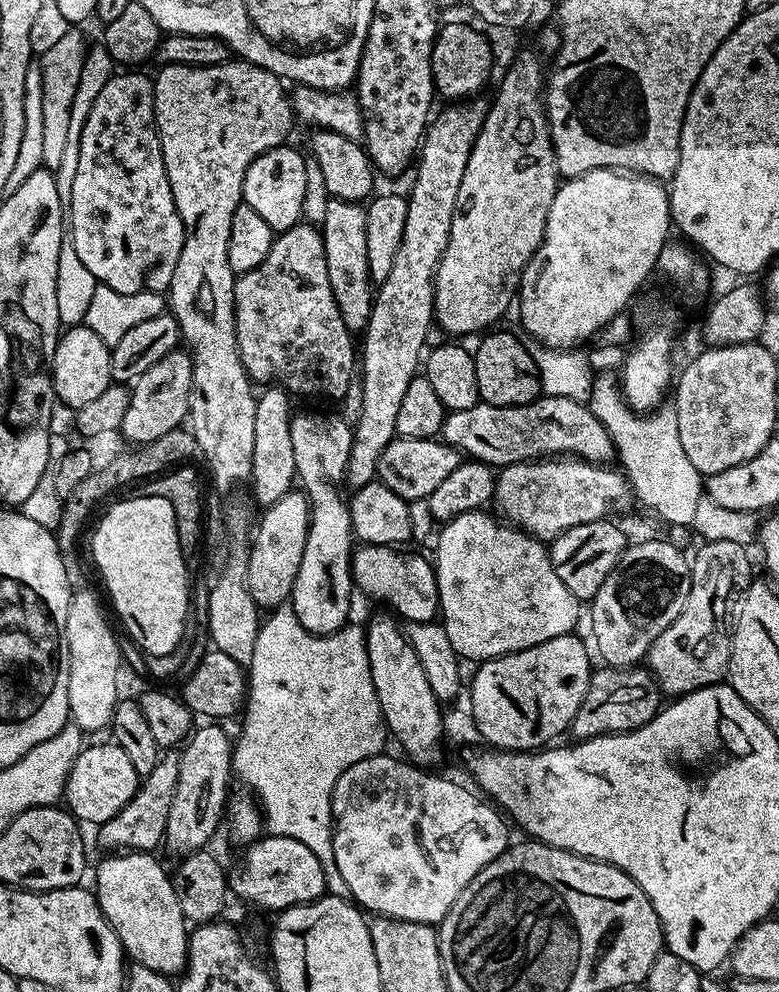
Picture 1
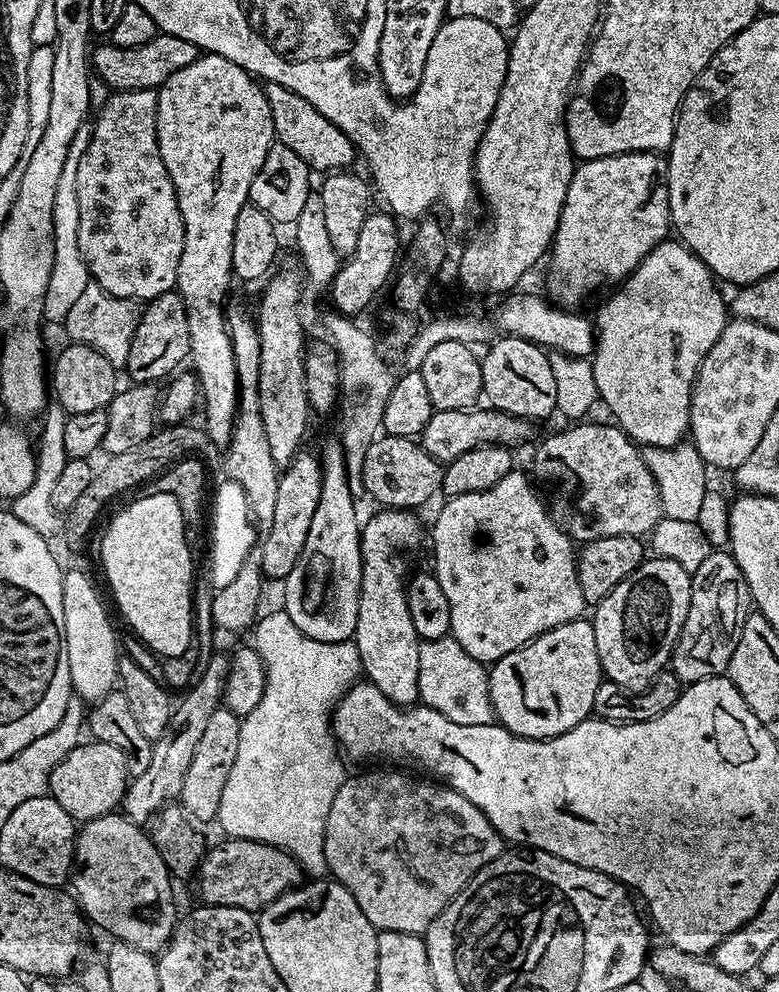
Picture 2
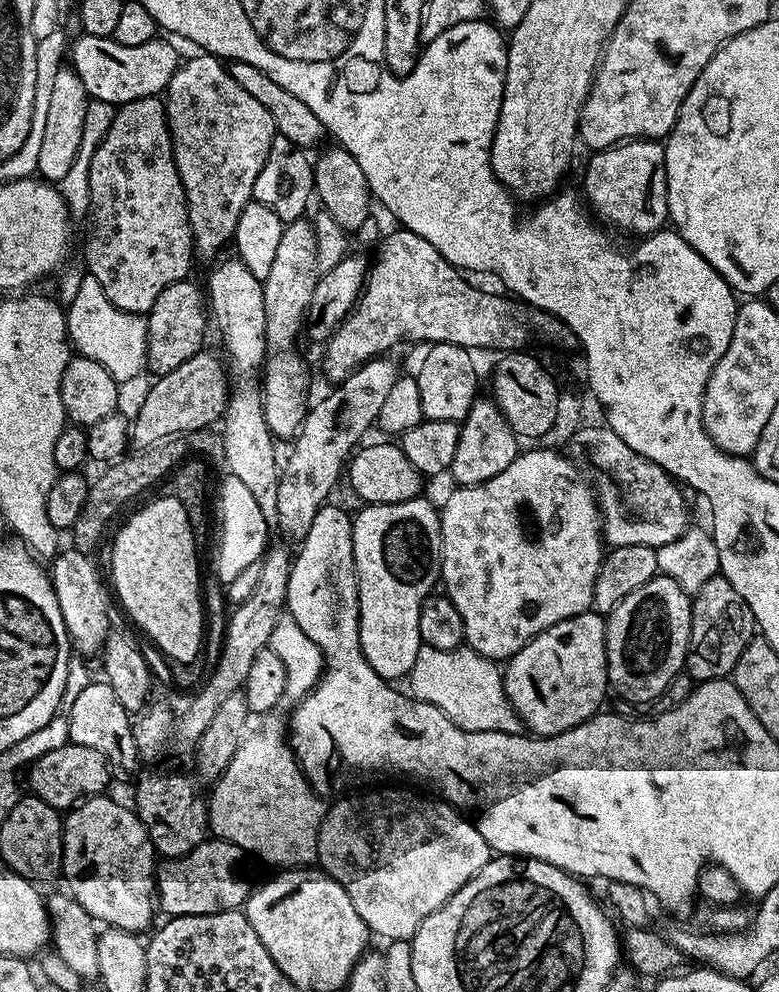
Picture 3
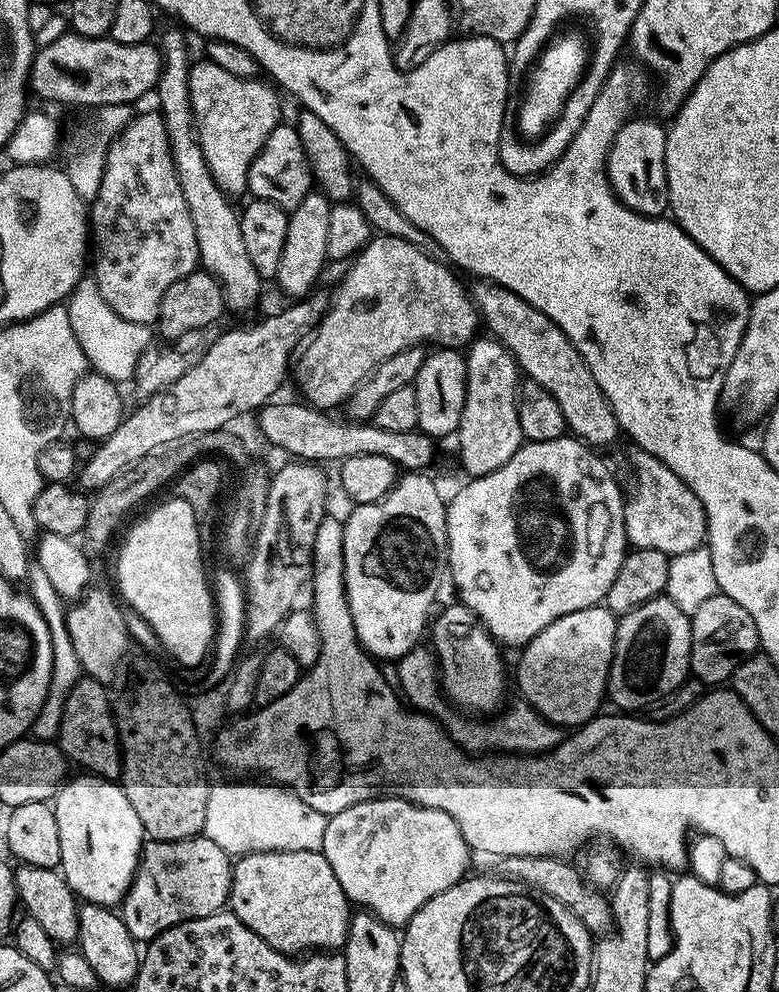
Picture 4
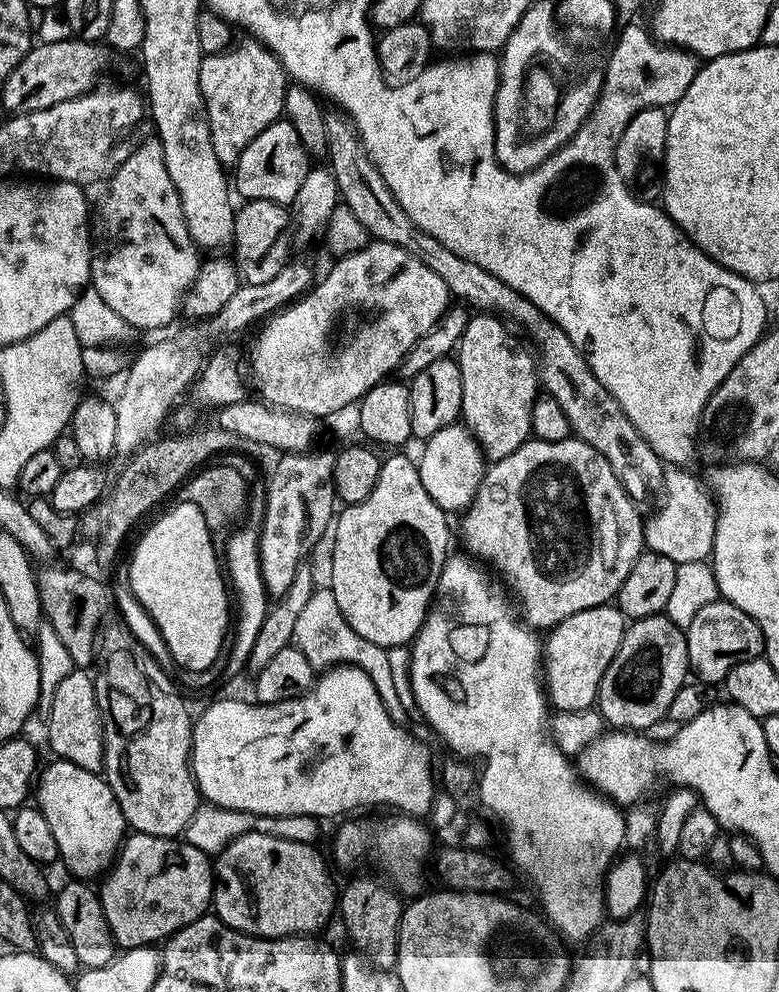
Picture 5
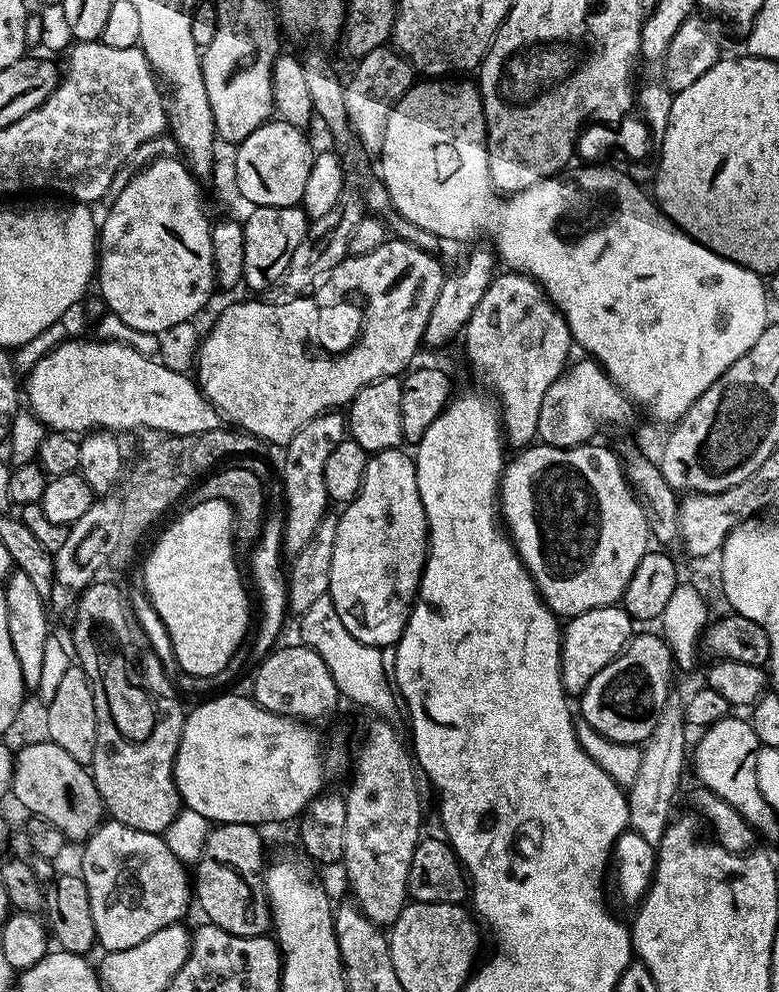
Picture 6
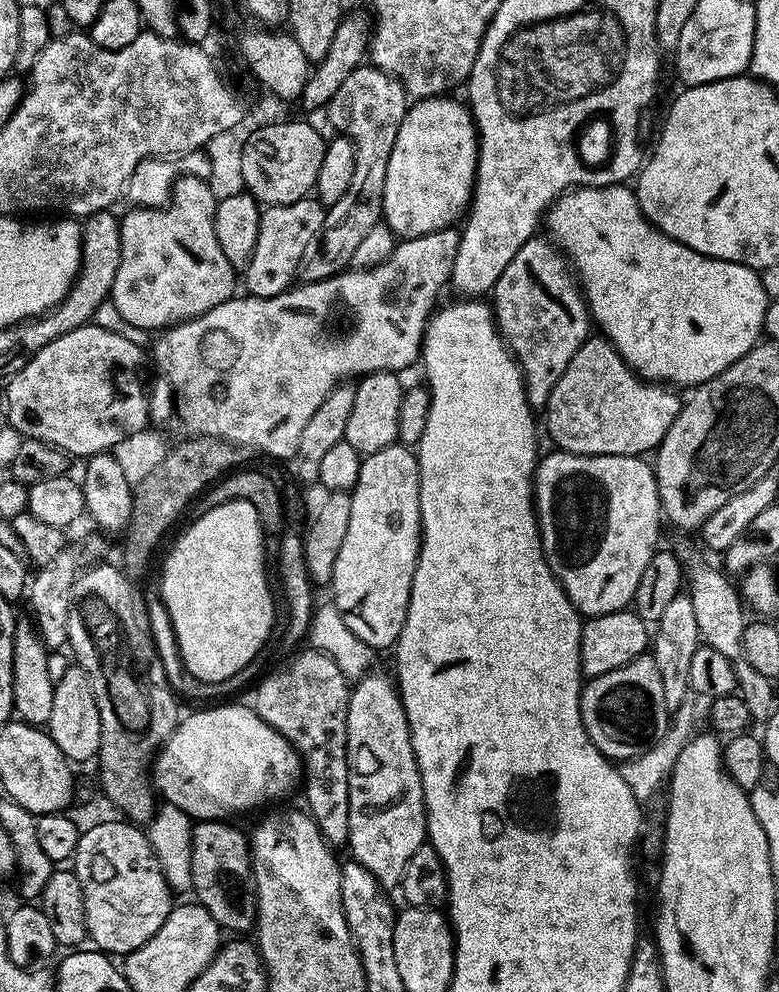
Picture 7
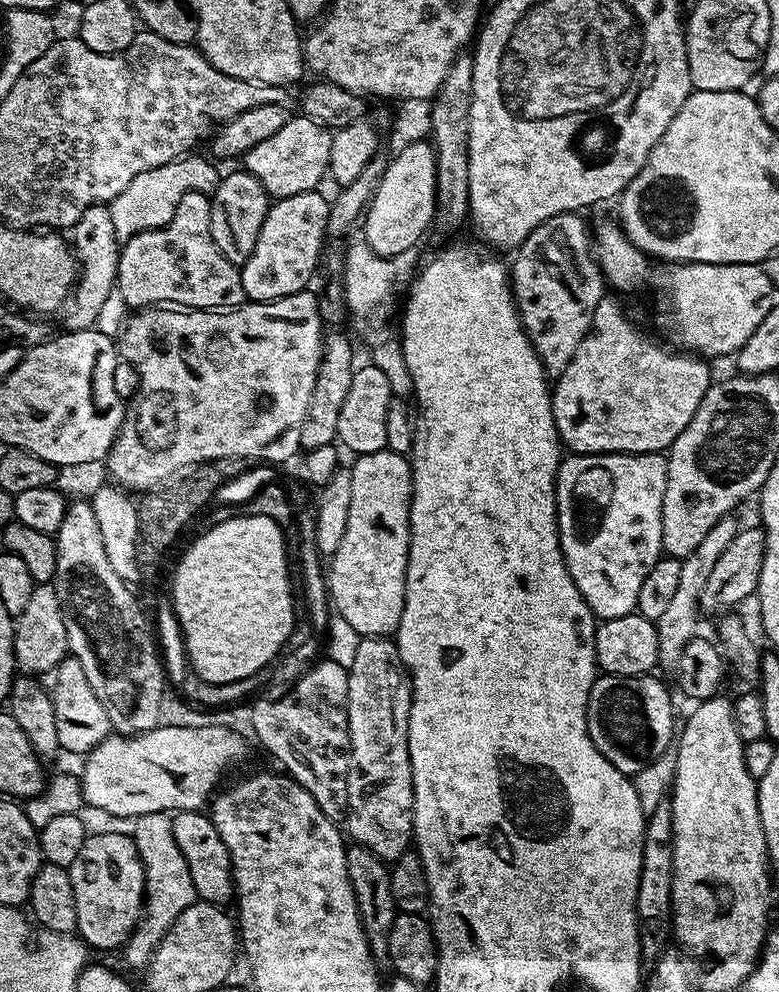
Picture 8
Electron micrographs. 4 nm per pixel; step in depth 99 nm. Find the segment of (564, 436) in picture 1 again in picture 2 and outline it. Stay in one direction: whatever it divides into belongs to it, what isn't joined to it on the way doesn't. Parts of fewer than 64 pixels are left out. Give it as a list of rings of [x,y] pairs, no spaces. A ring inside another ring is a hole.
[[[477,406],[471,410],[433,411],[430,422],[426,422],[426,426],[420,431],[418,442],[426,450],[426,454],[430,454],[430,458],[446,466],[454,458],[475,448],[483,448],[486,444],[498,444],[502,448],[513,450],[531,437],[530,428],[532,426],[529,421],[495,411],[488,406]]]

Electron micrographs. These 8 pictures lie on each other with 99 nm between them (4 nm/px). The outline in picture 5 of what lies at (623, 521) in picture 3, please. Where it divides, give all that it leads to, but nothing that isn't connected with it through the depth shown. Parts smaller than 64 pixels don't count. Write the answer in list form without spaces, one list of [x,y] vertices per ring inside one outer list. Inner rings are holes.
[[[676,466],[665,471],[664,505],[649,520],[647,517],[643,521],[647,551],[662,554],[677,565],[707,561],[711,557],[716,533],[716,501],[711,491],[701,481],[700,484],[683,467]]]

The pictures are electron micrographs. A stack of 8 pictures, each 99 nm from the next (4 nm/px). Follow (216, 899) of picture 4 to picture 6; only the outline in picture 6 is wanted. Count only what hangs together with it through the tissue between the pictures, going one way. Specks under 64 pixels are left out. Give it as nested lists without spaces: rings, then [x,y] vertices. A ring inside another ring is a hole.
[[[105,819],[93,830],[91,836],[83,841],[84,869],[82,875],[90,898],[90,914],[94,914],[96,943],[104,952],[130,950],[138,942],[146,942],[158,930],[171,924],[181,923],[188,912],[188,903],[194,900],[194,884],[189,869],[170,850],[163,835],[146,830],[134,830],[122,822]]]

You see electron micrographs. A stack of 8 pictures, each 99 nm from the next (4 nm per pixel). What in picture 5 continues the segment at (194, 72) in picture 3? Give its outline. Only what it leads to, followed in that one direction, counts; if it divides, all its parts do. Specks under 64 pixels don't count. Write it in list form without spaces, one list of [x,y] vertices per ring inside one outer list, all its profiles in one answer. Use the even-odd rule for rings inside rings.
[[[237,39],[227,52],[205,56],[198,74],[214,154],[218,154],[218,162],[225,166],[236,165],[242,150],[246,150],[266,126],[283,117],[284,91],[290,87],[289,77],[272,51],[259,40],[243,39]]]

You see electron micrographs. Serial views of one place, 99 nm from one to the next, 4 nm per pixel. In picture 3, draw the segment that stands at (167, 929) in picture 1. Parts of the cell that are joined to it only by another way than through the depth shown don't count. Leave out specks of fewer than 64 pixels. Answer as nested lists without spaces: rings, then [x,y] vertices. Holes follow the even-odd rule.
[[[101,794],[80,801],[63,817],[62,823],[64,825],[62,876],[63,879],[68,879],[67,891],[78,902],[78,906],[82,906],[82,910],[86,910],[86,914],[90,914],[92,919],[101,925],[137,934],[147,933],[153,927],[152,915],[157,915],[158,912],[156,890],[158,860],[140,817],[129,805],[127,808],[126,805],[111,800],[108,794]]]

